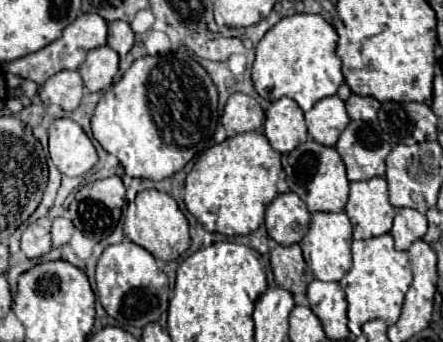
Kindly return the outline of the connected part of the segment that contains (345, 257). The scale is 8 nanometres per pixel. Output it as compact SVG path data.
M344 211L340 213L312 213L310 229L302 239L300 246L310 271L320 281L340 281L346 271L352 267L352 225Z

